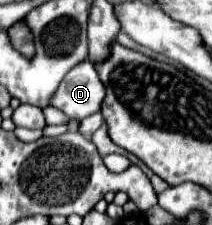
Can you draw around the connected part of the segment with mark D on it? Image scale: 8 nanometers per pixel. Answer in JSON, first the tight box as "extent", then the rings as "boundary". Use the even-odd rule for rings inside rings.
{"extent":[50,61,106,119],"boundary":[[[84,61],[66,75],[50,105],[62,109],[68,117],[84,119],[100,111],[104,95],[106,89],[96,73],[96,67],[90,61]]]}

